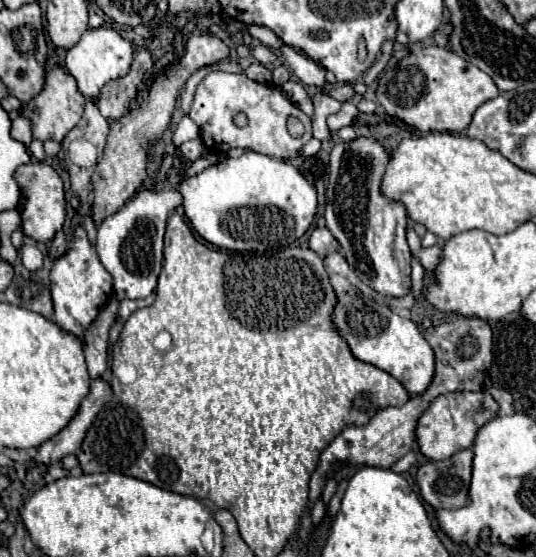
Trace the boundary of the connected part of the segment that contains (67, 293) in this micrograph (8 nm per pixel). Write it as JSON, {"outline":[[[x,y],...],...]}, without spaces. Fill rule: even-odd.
{"outline":[[[76,227],[74,231],[72,249],[64,257],[54,261],[50,281],[54,301],[54,323],[58,323],[62,329],[72,331],[82,339],[84,331],[90,327],[100,307],[112,297],[112,275],[100,263],[96,247],[88,241],[88,235],[82,227]]]}

